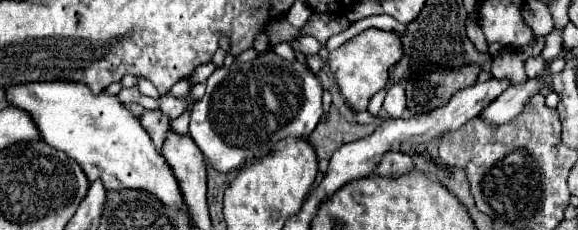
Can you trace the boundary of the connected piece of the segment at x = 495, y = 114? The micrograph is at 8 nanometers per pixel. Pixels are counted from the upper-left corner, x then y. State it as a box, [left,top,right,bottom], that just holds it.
[479,77,541,127]

